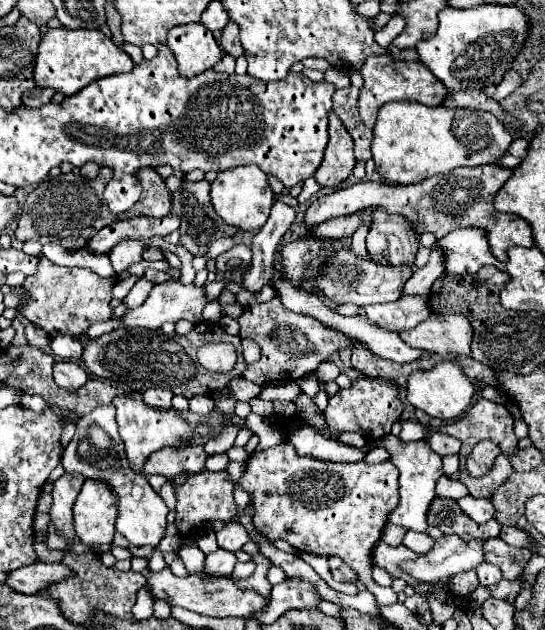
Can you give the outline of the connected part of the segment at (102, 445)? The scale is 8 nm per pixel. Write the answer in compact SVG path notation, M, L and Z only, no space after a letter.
M97 407L89 415L83 415L77 421L77 431L63 453L65 471L85 475L93 481L103 481L117 499L117 531L131 545L157 545L163 539L165 517L169 513L165 501L145 479L143 471L135 471L129 465L129 459L123 449L123 441L117 433L115 407Z

